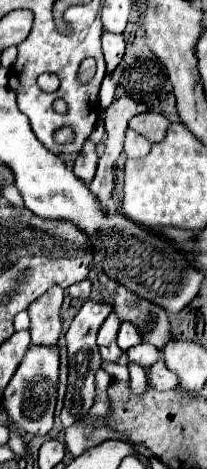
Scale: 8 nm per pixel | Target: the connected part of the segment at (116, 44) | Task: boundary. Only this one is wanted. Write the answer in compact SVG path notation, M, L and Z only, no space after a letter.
M105 31L105 33L103 33L103 55L105 55L107 71L113 71L113 69L119 65L121 57L123 57L123 51L125 51L123 35Z

